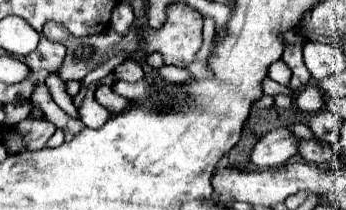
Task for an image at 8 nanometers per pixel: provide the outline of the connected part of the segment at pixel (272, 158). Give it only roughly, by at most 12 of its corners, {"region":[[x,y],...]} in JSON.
{"region":[[286,127],[266,133],[250,151],[260,169],[296,155],[296,135]]}

